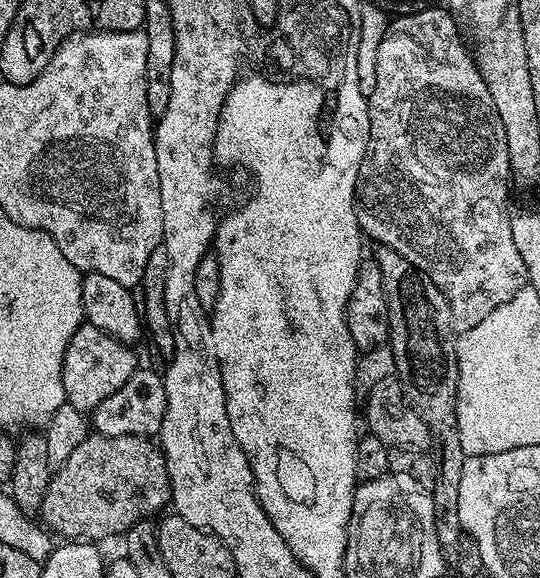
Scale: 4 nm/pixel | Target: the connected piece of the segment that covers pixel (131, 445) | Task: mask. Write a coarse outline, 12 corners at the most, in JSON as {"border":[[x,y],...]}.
{"border":[[88,432],[41,521],[102,542],[171,500],[151,437]]}

